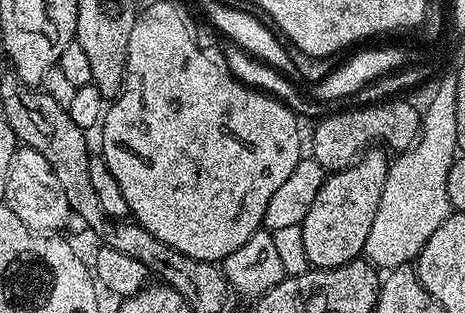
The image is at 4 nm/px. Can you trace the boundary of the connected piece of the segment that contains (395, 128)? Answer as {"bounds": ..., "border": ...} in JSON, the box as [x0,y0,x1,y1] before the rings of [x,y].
{"bounds":[311,98,421,174],"border":[[[392,98],[387,102],[367,106],[352,106],[349,112],[336,112],[333,116],[325,115],[315,121],[311,159],[319,162],[325,173],[331,174],[341,172],[373,142],[388,140],[387,147],[396,148],[395,150],[411,148],[420,134],[421,115],[418,110],[414,110],[413,106],[408,105],[404,98]]]}

